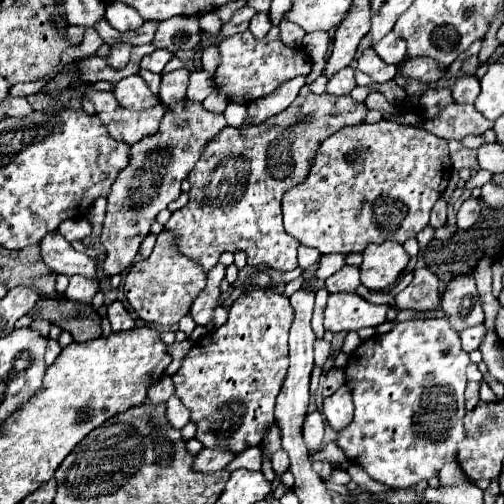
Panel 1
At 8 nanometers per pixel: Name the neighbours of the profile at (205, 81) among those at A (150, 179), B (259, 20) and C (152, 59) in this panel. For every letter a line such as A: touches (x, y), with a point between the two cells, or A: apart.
A: touches (193, 101)
B: apart
C: apart

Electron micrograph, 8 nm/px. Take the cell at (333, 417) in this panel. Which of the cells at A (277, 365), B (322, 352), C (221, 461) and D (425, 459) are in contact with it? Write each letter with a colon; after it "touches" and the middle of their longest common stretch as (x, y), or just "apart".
A: apart
B: apart
C: apart
D: touches (353, 408)

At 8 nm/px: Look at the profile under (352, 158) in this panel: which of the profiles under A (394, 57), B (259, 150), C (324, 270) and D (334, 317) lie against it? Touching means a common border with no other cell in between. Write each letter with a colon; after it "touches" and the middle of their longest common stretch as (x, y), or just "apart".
A: apart
B: touches (303, 179)
C: touches (333, 252)
D: apart

